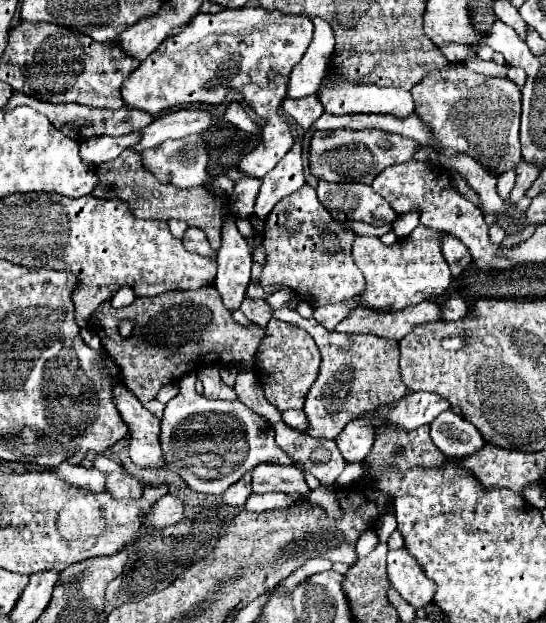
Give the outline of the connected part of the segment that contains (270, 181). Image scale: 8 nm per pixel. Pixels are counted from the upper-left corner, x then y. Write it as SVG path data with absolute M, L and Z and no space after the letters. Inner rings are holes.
M296 140L292 150L262 178L262 186L254 206L254 214L258 218L266 218L282 198L304 186L304 166L300 154L302 144L300 140Z

